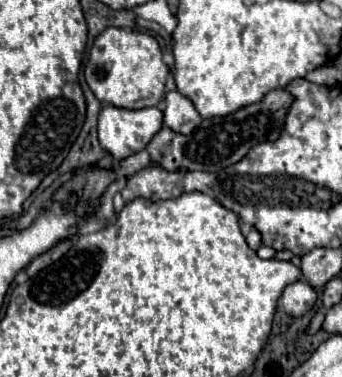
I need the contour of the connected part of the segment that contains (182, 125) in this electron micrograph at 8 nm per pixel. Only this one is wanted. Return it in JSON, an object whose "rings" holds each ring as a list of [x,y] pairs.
{"rings":[[[173,91],[165,95],[163,123],[169,129],[173,129],[175,133],[189,135],[201,123],[201,115],[197,113],[197,109],[193,107],[193,103],[187,97]]]}

